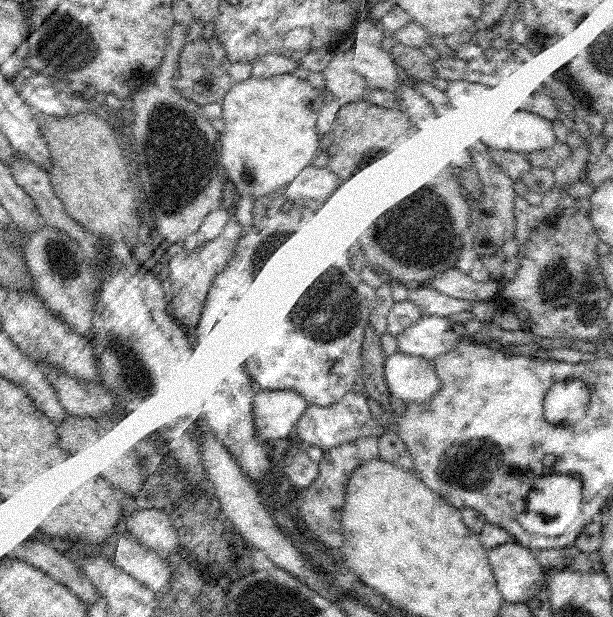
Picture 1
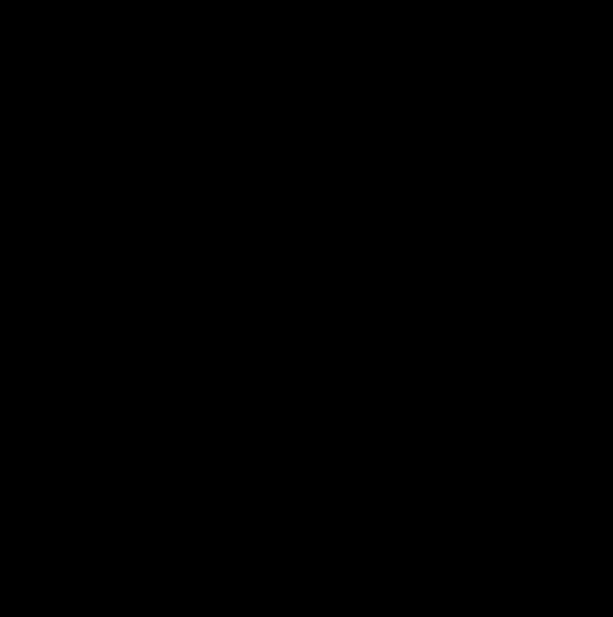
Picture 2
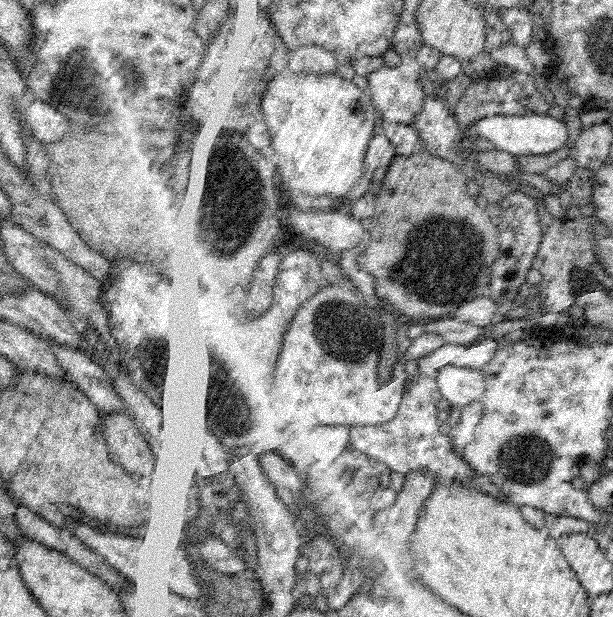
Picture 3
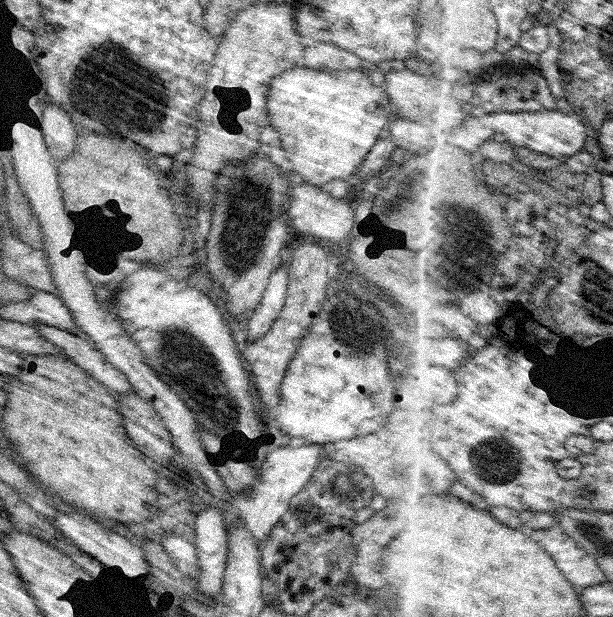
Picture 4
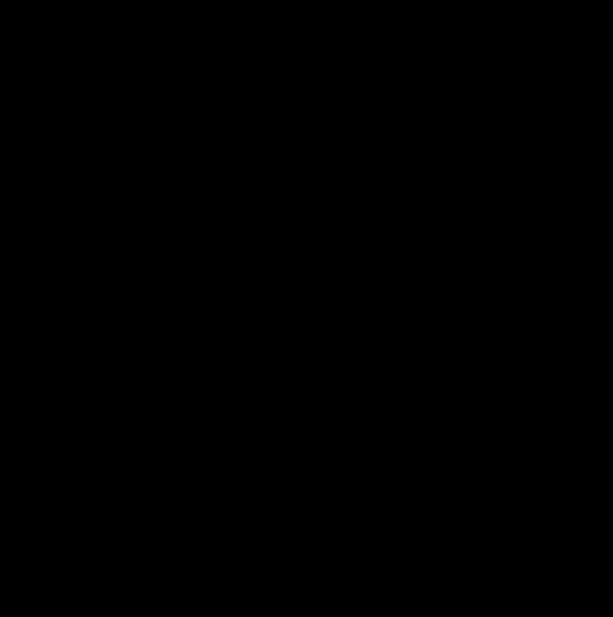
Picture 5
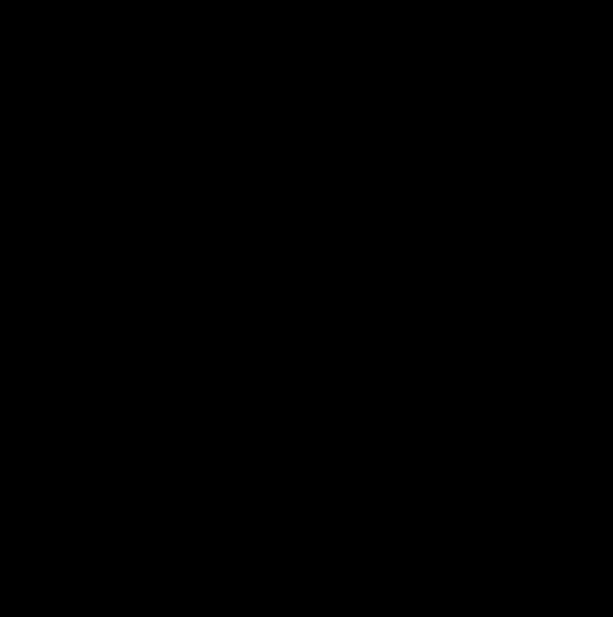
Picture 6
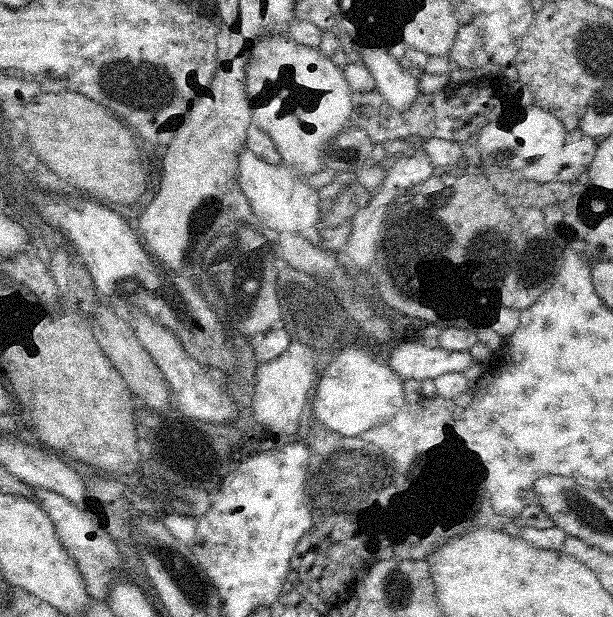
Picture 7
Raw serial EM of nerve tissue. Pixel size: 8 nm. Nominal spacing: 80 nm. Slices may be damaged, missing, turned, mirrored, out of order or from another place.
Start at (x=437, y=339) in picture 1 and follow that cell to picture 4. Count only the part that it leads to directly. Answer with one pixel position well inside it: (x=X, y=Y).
(x=448, y=355)

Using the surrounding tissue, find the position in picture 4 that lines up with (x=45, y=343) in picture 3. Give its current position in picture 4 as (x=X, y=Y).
(x=64, y=346)

